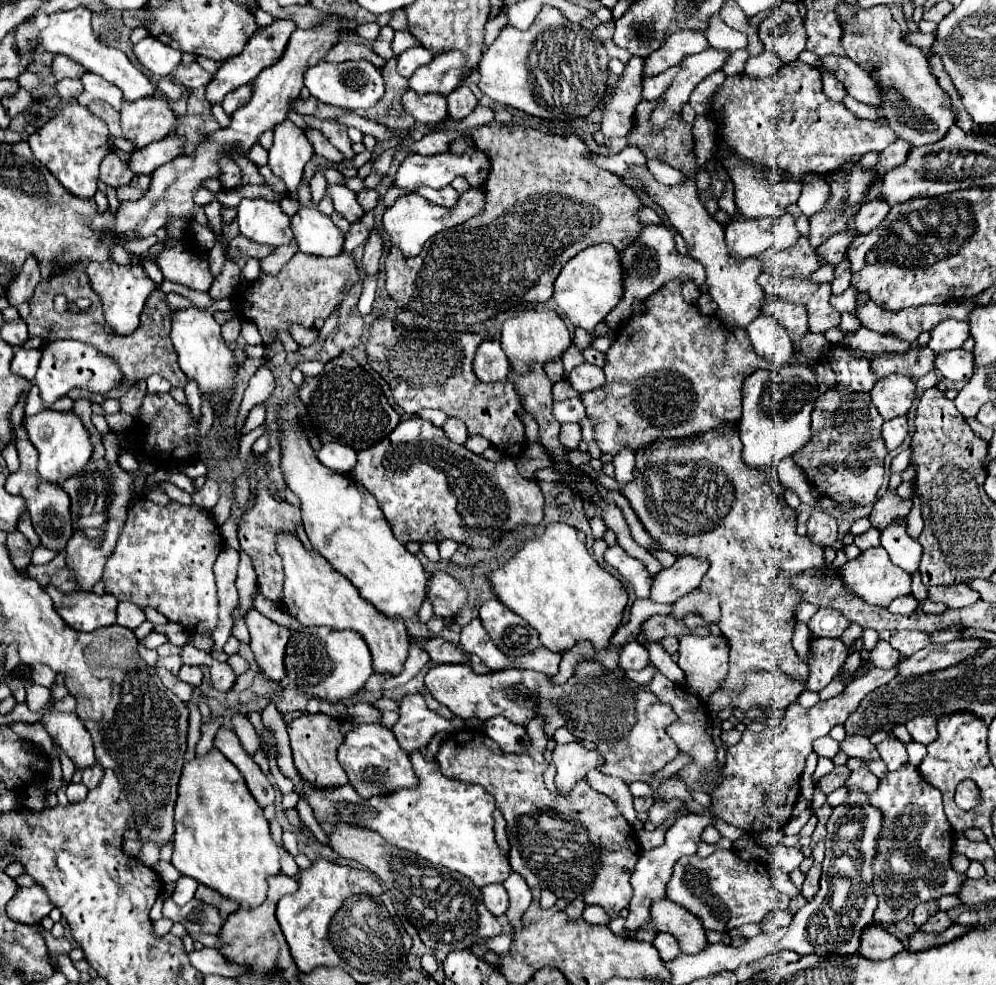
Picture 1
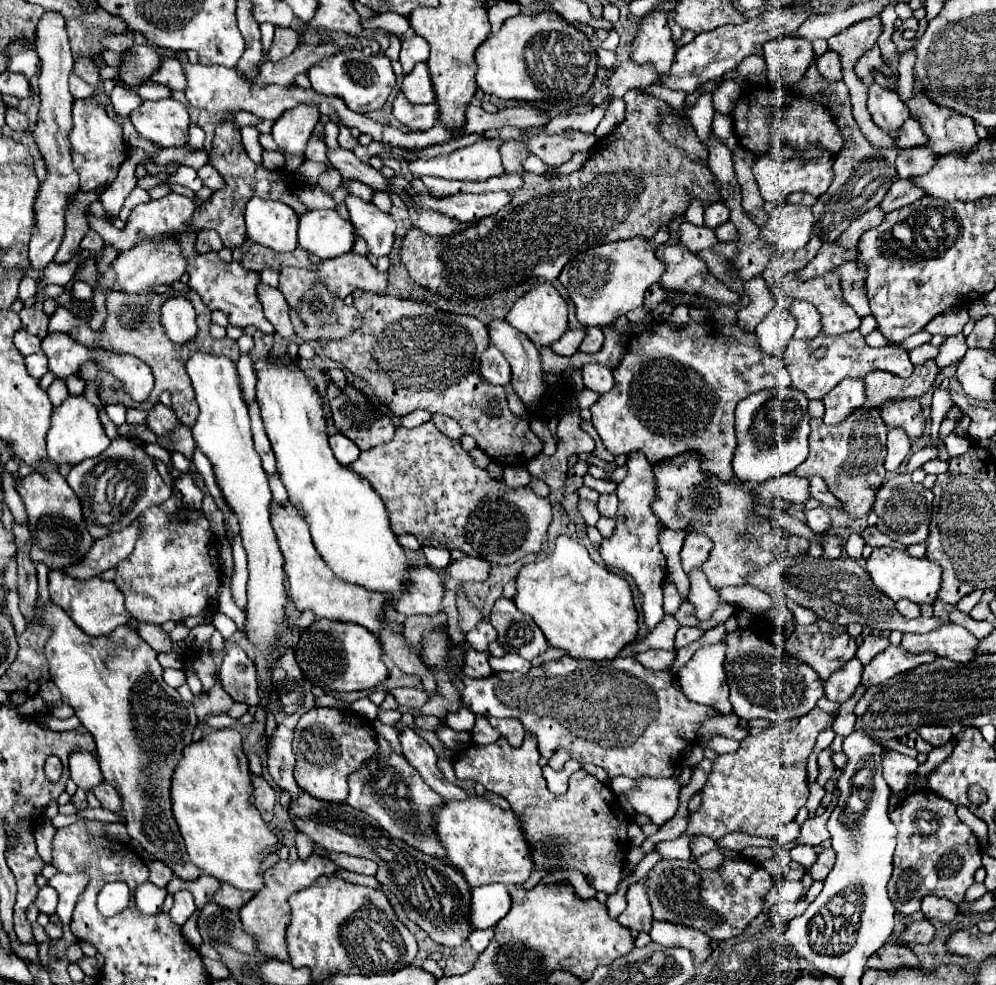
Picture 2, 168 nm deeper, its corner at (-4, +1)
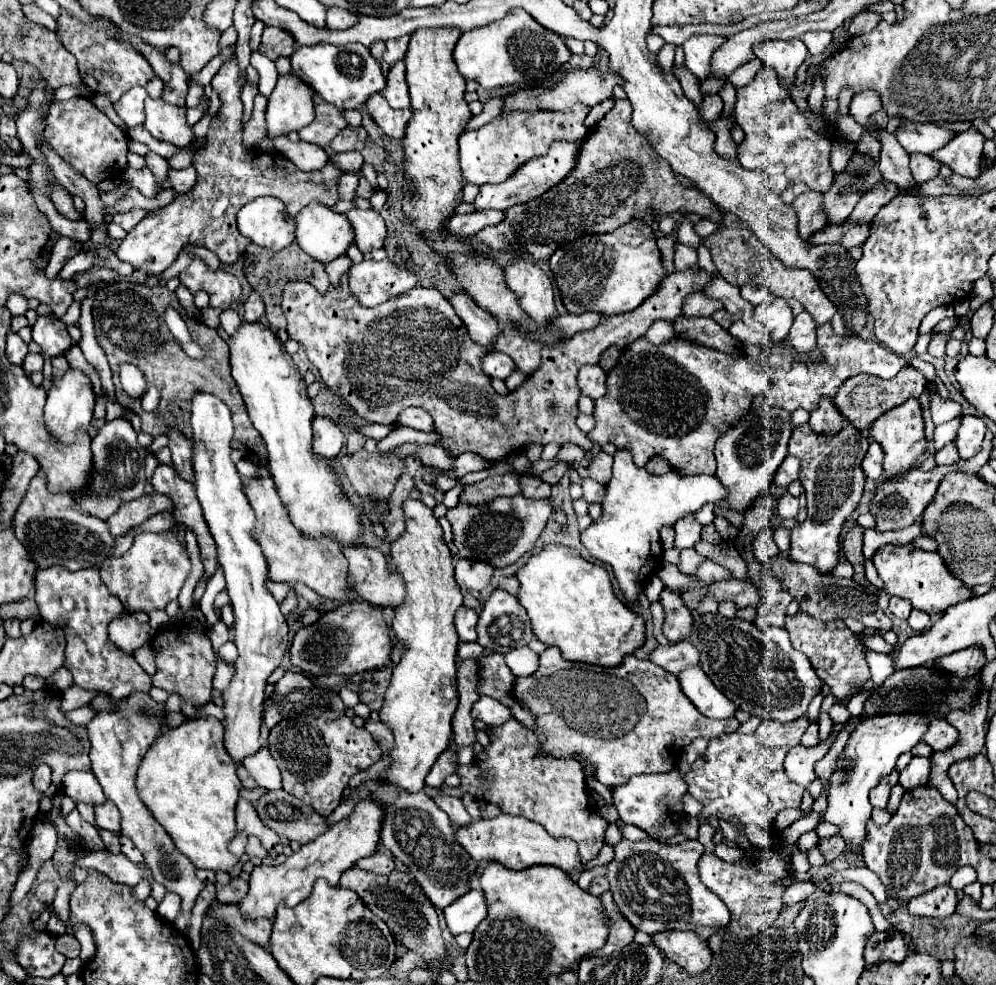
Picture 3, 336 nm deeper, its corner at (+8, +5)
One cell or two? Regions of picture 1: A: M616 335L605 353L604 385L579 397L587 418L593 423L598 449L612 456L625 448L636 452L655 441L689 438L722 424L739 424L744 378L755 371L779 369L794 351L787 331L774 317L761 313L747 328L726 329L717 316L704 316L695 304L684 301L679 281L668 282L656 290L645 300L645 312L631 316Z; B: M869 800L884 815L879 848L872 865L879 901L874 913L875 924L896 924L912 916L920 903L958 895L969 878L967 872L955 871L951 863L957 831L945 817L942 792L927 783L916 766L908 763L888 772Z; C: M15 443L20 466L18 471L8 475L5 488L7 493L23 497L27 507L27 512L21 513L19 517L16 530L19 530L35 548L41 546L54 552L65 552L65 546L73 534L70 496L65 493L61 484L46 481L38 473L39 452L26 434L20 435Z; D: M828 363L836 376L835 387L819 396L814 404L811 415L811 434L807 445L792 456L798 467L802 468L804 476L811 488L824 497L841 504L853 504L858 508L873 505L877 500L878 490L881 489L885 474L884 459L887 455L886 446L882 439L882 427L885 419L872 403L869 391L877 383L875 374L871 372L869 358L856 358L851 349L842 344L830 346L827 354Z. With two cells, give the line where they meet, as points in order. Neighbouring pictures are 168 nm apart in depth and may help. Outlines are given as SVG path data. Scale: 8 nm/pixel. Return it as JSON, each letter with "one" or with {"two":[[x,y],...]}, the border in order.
{"A":{"two":[[746,328],[751,348],[758,355],[766,359],[774,369]]},"B":"one","C":{"two":[[28,512],[31,525],[40,545]]},"D":{"two":[[834,388],[841,393],[855,391],[868,393]]}}

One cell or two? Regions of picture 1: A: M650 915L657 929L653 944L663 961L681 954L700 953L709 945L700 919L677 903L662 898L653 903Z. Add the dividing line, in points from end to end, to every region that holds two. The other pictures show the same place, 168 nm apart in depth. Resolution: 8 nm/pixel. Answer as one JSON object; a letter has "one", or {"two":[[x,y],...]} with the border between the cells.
{"A":{"two":[[657,932],[667,932],[675,940],[681,953]]}}

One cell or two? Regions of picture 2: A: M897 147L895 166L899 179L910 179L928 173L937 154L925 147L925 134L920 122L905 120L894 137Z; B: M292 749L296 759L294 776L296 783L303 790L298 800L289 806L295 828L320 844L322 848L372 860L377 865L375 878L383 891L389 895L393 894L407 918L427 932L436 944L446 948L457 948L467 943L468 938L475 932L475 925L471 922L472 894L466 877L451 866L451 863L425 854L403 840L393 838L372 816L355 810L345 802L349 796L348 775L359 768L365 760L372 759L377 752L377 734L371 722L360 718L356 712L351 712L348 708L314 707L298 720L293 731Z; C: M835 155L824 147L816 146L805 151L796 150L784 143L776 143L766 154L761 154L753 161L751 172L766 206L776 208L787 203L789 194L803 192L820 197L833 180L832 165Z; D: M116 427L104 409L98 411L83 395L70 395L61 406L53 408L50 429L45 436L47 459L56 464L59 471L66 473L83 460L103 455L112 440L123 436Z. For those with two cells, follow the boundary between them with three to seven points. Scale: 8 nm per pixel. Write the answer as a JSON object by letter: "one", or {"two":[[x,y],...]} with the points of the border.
{"A":{"two":[[924,145],[899,147],[897,149]]},"B":{"two":[[303,792],[306,791],[324,800],[344,802]]},"C":"one","D":{"two":[[99,411],[98,417],[102,429],[112,439]]}}

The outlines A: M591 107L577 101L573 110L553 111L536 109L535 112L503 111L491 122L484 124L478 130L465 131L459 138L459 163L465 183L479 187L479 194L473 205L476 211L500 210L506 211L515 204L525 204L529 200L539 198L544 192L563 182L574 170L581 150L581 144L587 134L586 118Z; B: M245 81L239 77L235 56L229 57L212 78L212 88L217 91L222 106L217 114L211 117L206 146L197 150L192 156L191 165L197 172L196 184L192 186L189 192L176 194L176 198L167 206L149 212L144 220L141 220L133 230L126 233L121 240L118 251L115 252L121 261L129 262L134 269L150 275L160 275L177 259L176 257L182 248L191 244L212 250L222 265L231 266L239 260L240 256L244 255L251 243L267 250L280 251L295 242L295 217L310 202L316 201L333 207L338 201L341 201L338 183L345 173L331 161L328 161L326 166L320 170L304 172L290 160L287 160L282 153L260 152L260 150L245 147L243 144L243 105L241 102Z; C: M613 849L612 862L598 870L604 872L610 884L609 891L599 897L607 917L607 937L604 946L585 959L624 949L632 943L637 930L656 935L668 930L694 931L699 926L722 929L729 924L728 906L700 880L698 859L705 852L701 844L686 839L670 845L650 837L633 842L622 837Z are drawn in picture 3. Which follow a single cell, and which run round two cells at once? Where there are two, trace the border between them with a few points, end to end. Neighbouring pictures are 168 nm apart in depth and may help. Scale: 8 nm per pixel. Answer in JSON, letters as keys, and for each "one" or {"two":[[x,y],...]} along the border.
{"A":{"two":[[583,140],[555,140],[543,155],[532,157],[506,180],[478,186]]},"B":{"two":[[294,217],[277,197],[260,196],[248,201],[237,212],[236,225],[251,242]]},"C":{"two":[[609,890],[616,909],[636,930]]}}

